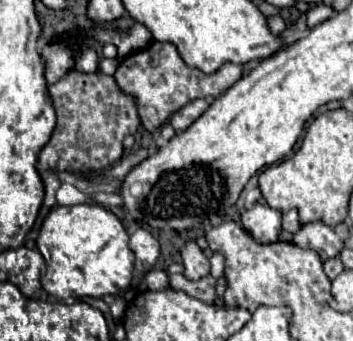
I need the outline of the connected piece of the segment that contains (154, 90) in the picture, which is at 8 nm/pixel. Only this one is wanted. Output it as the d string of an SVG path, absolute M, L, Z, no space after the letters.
M151 42L145 50L129 54L127 58L121 60L121 66L115 72L115 78L121 90L137 98L137 112L139 112L141 124L149 132L163 126L169 120L169 116L177 112L181 106L185 106L189 100L219 96L241 76L243 76L243 66L237 66L237 64L225 64L215 74L203 74L201 70L187 66L181 60L177 48L167 42Z

